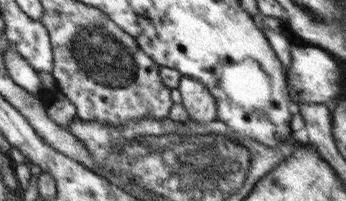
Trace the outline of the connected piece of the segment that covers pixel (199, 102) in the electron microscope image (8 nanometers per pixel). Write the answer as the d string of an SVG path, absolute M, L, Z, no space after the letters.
M185 76L182 77L178 89L191 121L211 123L217 120L218 103L210 90L207 90L207 86L203 86L203 82Z

